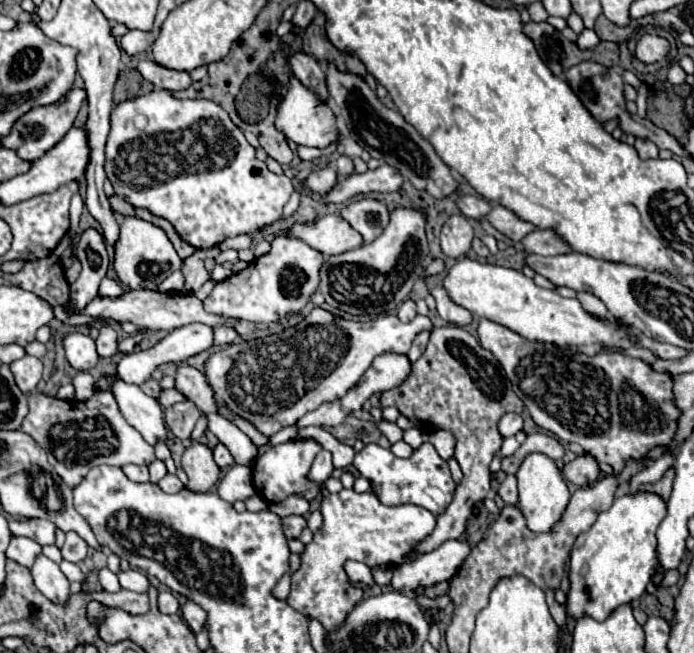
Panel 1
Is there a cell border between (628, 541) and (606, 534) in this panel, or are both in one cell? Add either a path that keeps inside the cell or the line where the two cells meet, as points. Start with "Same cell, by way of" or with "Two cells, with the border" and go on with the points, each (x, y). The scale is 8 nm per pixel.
Same cell, by way of (619, 546)

